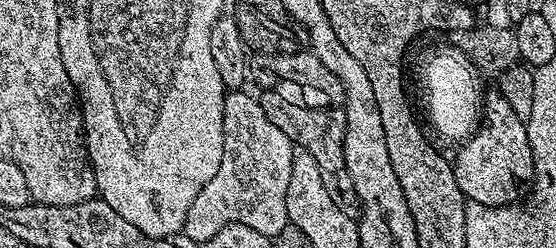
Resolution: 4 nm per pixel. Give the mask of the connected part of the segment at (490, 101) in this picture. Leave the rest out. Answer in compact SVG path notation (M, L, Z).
M490 92L485 95L481 125L468 144L460 148L457 161L456 184L460 184L462 195L476 204L513 206L531 185L534 161L526 135L526 123L516 116L516 112L512 112L512 108L508 108L508 100L504 100L501 94Z

